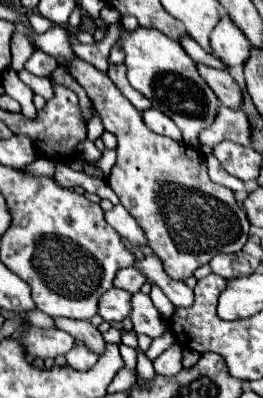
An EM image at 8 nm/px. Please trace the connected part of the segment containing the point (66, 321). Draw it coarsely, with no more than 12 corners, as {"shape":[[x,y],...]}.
{"shape":[[54,318],[56,328],[84,342],[98,356],[106,342],[86,320]]}

